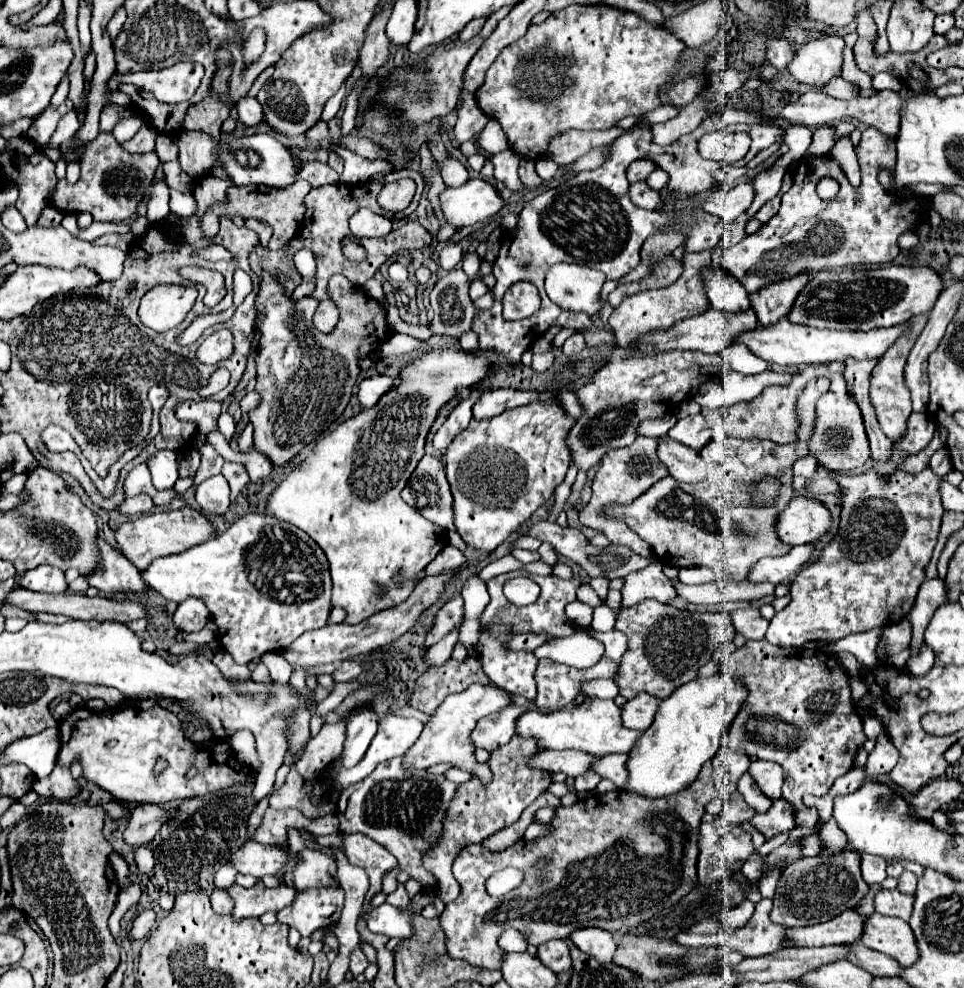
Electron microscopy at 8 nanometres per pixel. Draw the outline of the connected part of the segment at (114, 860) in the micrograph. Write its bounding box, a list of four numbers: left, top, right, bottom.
[108,851,130,885]

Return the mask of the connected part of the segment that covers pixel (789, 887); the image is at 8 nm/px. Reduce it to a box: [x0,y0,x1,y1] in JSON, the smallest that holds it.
[770,851,868,927]

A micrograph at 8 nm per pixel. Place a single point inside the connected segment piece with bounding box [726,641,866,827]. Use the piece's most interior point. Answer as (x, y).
(799, 712)

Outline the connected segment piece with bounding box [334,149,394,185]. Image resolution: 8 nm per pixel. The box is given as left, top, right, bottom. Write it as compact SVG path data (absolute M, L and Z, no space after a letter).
M334 149L344 159L344 171L340 183L344 185L362 185L376 173L392 173L394 165L384 159L364 159L348 149Z

